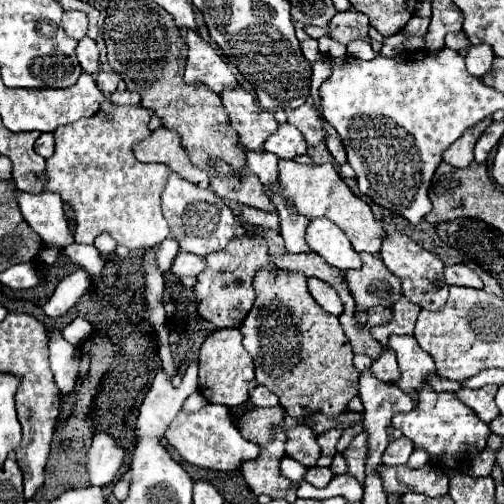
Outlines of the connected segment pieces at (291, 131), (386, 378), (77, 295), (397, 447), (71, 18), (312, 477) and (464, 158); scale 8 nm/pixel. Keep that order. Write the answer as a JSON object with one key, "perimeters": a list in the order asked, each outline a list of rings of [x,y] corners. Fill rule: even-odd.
{"perimeters":[[[[283,122],[279,124],[277,132],[265,140],[263,148],[267,152],[273,152],[277,158],[295,158],[307,152],[307,142],[305,138],[301,138],[301,132],[295,126]]],[[[385,350],[381,358],[377,358],[371,364],[371,374],[377,376],[381,382],[395,382],[399,378],[399,368],[397,368],[397,360],[395,354],[391,350]]],[[[77,270],[71,276],[63,278],[59,282],[59,286],[55,288],[53,296],[49,298],[49,302],[43,306],[45,314],[47,316],[65,314],[69,308],[73,308],[81,300],[81,296],[87,292],[89,284],[91,284],[91,278],[85,270]]],[[[405,436],[397,438],[397,440],[391,440],[389,446],[385,448],[385,454],[383,454],[383,464],[387,466],[399,466],[399,464],[405,464],[407,458],[411,456],[413,452],[413,442]]],[[[69,10],[63,14],[63,28],[69,38],[81,40],[87,34],[87,16],[77,10]]],[[[313,466],[313,468],[309,468],[307,474],[305,474],[305,480],[307,480],[309,484],[313,484],[315,488],[325,488],[331,478],[333,478],[331,468],[315,468],[315,466]]],[[[479,122],[477,126],[469,128],[467,134],[463,134],[457,142],[453,142],[445,152],[443,152],[443,160],[455,168],[465,168],[473,162],[473,146],[479,138],[479,134],[487,128],[485,122]]]]}

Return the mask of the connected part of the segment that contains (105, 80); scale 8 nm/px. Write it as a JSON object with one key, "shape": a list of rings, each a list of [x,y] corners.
{"shape":[[[101,70],[101,72],[95,74],[95,82],[97,82],[97,86],[103,90],[103,94],[109,96],[109,94],[113,94],[113,92],[117,90],[119,76],[113,74],[113,72],[103,72],[103,70]]]}

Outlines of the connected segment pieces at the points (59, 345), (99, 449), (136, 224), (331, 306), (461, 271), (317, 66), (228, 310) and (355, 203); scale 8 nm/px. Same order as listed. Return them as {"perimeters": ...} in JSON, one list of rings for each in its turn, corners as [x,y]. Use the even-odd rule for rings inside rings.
{"perimeters":[[[[59,332],[51,334],[49,342],[49,362],[51,370],[55,374],[55,384],[63,394],[73,390],[73,384],[77,380],[77,368],[79,368],[79,358],[75,354],[75,346],[69,344]]],[[[107,432],[95,434],[91,440],[91,446],[87,450],[87,474],[93,478],[93,486],[105,486],[111,484],[117,478],[117,472],[123,464],[125,450],[115,442],[115,438]]],[[[109,100],[101,104],[101,110],[89,118],[81,118],[73,124],[59,126],[55,136],[55,154],[47,160],[45,172],[39,174],[43,190],[57,192],[63,202],[71,204],[75,212],[75,242],[93,244],[93,240],[107,232],[113,240],[129,250],[149,248],[163,242],[169,236],[169,226],[161,214],[159,196],[169,178],[169,168],[161,164],[143,164],[133,156],[133,146],[151,136],[149,130],[151,112],[141,106],[115,106]]],[[[307,278],[307,286],[309,286],[309,292],[315,298],[315,302],[321,308],[325,308],[325,312],[335,314],[335,316],[339,316],[343,312],[343,304],[341,304],[337,292],[329,284],[321,282],[319,278]]],[[[465,264],[445,266],[445,282],[469,286],[469,288],[481,288],[483,286],[483,282],[479,280],[479,276],[475,276]]],[[[321,58],[313,64],[313,74],[311,74],[311,96],[315,98],[315,108],[319,110],[319,94],[317,94],[317,86],[321,86],[321,80],[329,76],[329,66],[321,64]]],[[[265,228],[255,230],[253,234],[235,236],[229,246],[221,252],[205,256],[205,270],[197,274],[193,294],[197,300],[197,312],[201,318],[213,322],[217,328],[239,328],[245,316],[249,314],[255,302],[255,290],[251,286],[253,274],[265,266],[275,266],[267,252],[267,242],[263,236]]],[[[279,160],[279,180],[271,186],[271,192],[281,194],[281,198],[293,202],[295,210],[307,218],[325,216],[335,222],[351,240],[357,252],[377,254],[381,248],[383,228],[375,222],[373,212],[365,200],[355,196],[343,182],[333,164],[297,164],[293,160]]]]}

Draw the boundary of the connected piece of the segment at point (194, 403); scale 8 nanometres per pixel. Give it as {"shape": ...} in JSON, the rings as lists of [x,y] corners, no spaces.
{"shape":[[[193,392],[185,402],[183,402],[183,410],[185,412],[197,412],[207,404],[207,400],[201,396],[201,392]]]}

